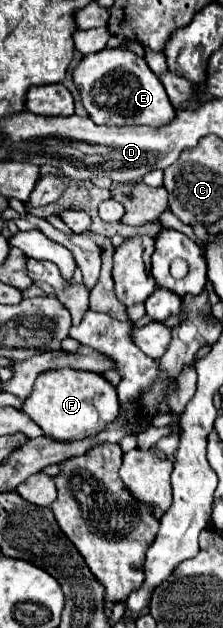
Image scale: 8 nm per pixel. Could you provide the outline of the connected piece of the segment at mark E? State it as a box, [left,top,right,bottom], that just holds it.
[73,48,175,126]

